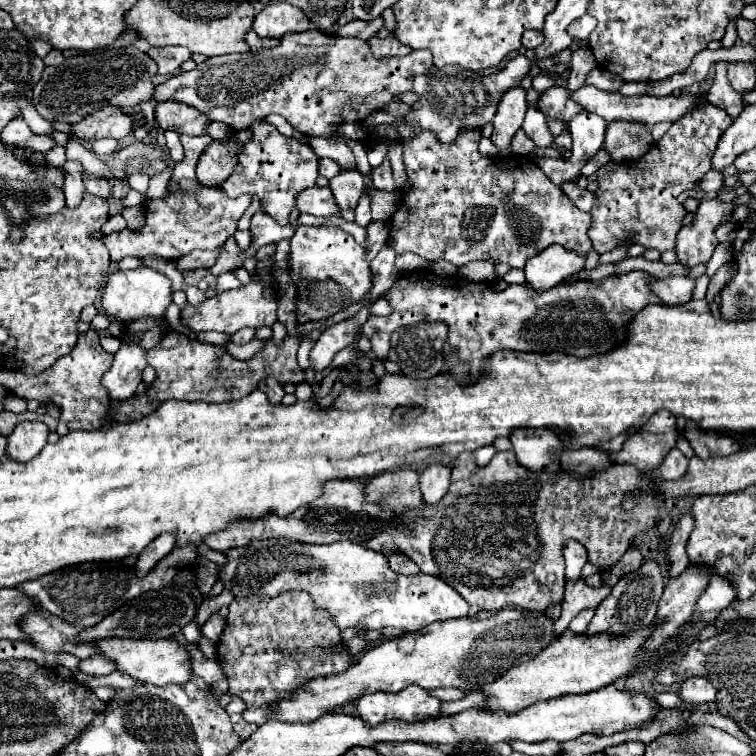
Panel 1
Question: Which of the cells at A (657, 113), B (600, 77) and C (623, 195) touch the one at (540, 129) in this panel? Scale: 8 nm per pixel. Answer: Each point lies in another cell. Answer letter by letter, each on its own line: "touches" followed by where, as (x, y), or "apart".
A: apart
B: apart
C: apart

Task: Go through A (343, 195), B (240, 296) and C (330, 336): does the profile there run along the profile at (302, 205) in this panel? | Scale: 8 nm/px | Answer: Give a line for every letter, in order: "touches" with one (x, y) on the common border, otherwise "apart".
A: touches (333, 196)
B: apart
C: apart

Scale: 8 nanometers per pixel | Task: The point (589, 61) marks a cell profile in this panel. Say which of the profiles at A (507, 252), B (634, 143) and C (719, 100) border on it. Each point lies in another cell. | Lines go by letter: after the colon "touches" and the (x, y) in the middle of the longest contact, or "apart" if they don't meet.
A: apart
B: apart
C: apart

